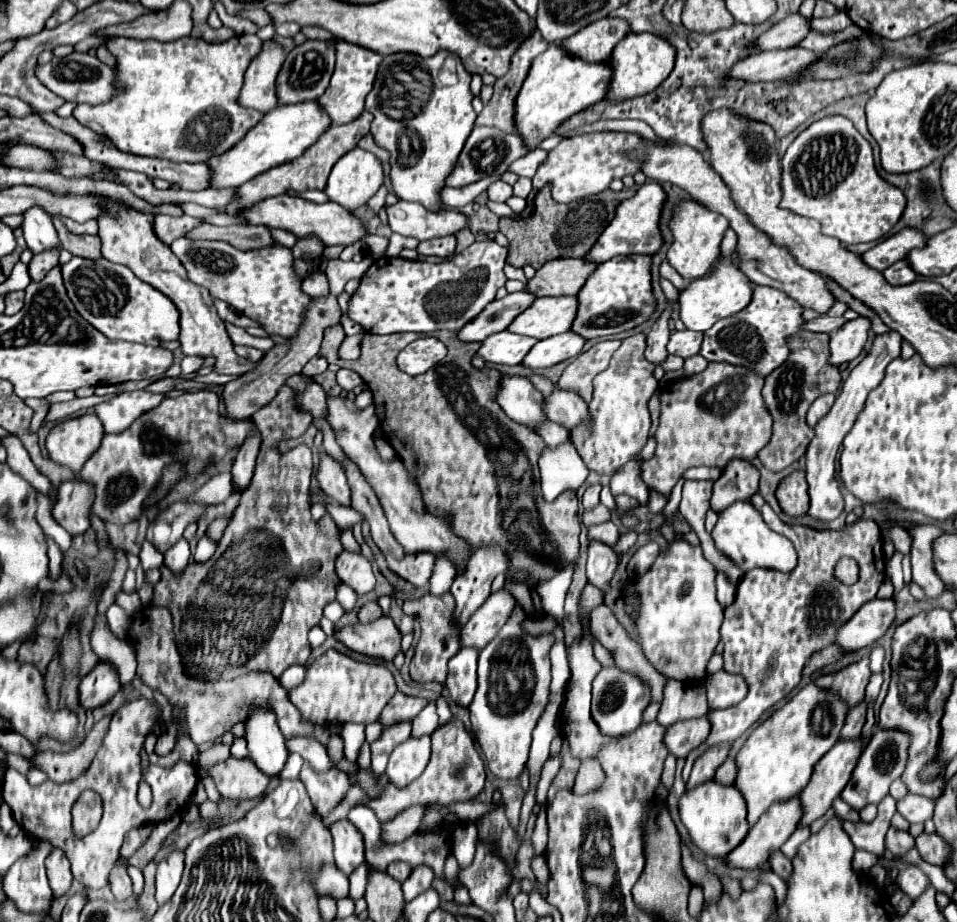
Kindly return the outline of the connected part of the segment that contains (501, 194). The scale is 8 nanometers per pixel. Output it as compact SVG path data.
M495 180L489 188L487 188L487 196L489 200L495 200L495 202L505 202L507 198L511 198L511 186L505 184L503 180Z

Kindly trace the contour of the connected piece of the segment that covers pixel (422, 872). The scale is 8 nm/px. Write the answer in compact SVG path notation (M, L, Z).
M417 866L411 876L401 884L403 888L403 896L405 896L405 902L411 902L415 900L421 892L425 892L433 882L433 874L431 870L427 870L427 866Z

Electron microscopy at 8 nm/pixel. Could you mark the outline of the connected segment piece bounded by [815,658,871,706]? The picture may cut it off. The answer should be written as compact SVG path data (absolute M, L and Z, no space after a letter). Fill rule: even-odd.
M861 658L859 662L849 664L833 674L823 674L815 678L815 684L821 688L837 690L849 706L855 706L855 702L859 702L859 698L865 696L865 686L869 682L869 676L871 676L869 658Z

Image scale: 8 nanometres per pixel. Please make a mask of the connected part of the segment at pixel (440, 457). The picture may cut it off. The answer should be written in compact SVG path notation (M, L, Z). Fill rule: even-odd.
M341 324L329 326L325 330L319 356L323 356L329 364L337 364L341 368L349 368L357 372L365 380L365 384L373 392L373 404L377 408L383 436L395 448L397 456L403 460L405 468L419 484L423 502L431 514L439 514L439 516L451 514L453 534L457 534L465 542L471 542L473 548L499 544L509 558L507 574L523 572L529 578L533 578L537 584L549 580L561 566L575 562L579 554L579 530L581 530L577 518L577 510L579 510L577 496L575 492L567 492L561 494L557 502L545 502L543 496L539 494L537 460L545 442L527 426L507 418L503 410L499 410L499 406L491 402L491 394L495 394L495 386L501 372L493 366L483 366L479 370L471 364L471 358L481 348L481 342L469 342L469 344L461 342L455 330L439 330L429 334L399 332L399 334L385 334L385 336L365 334L361 342L361 358L355 360L353 364L353 362L343 362L335 354L343 338L345 332ZM424 336L441 338L449 352L443 364L437 364L425 374L413 378L397 368L395 358L399 350L407 346L407 342L413 342Z

